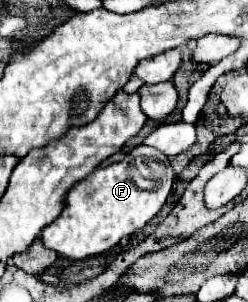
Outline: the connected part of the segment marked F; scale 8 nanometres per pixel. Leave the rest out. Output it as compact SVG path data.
M138 145L122 161L98 167L86 181L80 181L68 193L62 215L42 231L42 241L48 249L74 261L102 255L116 247L122 237L136 235L164 207L172 183L174 171L168 157L154 147Z

